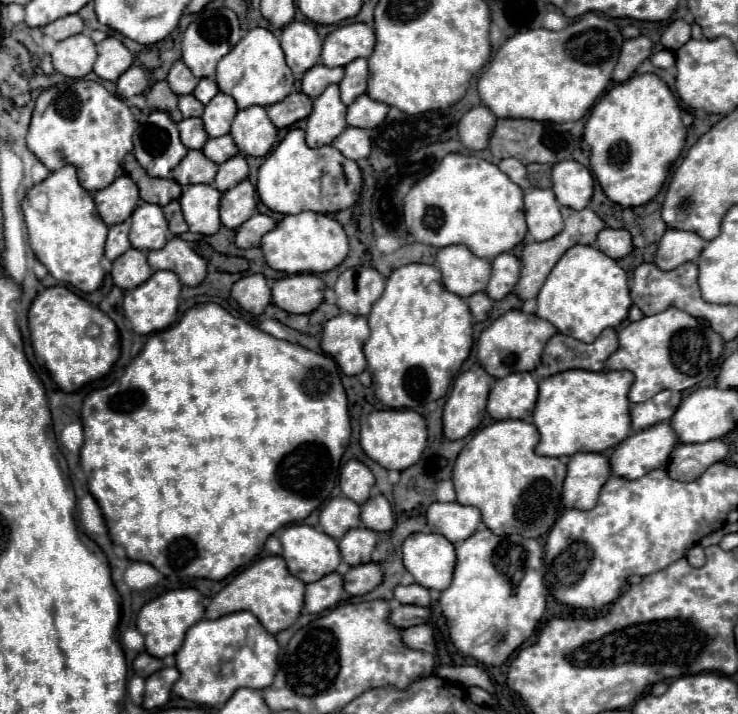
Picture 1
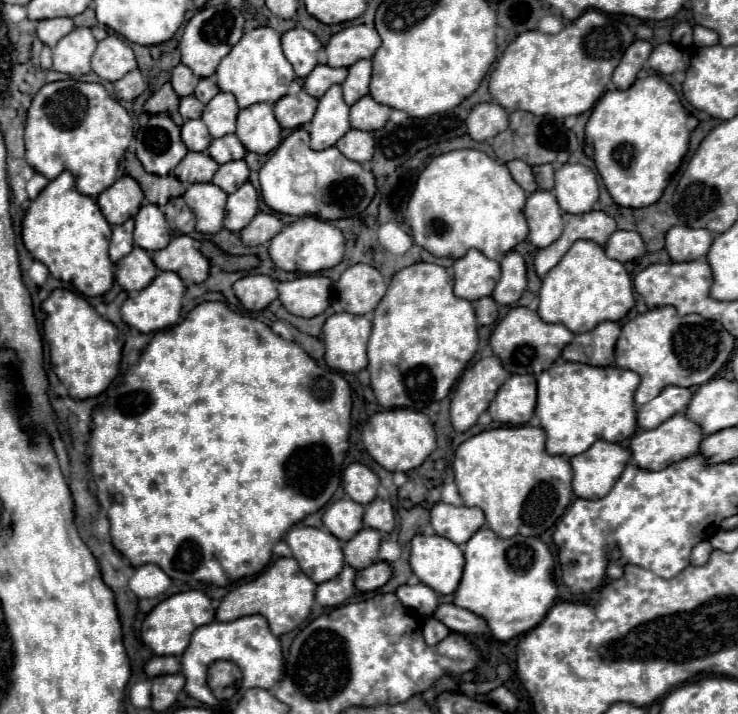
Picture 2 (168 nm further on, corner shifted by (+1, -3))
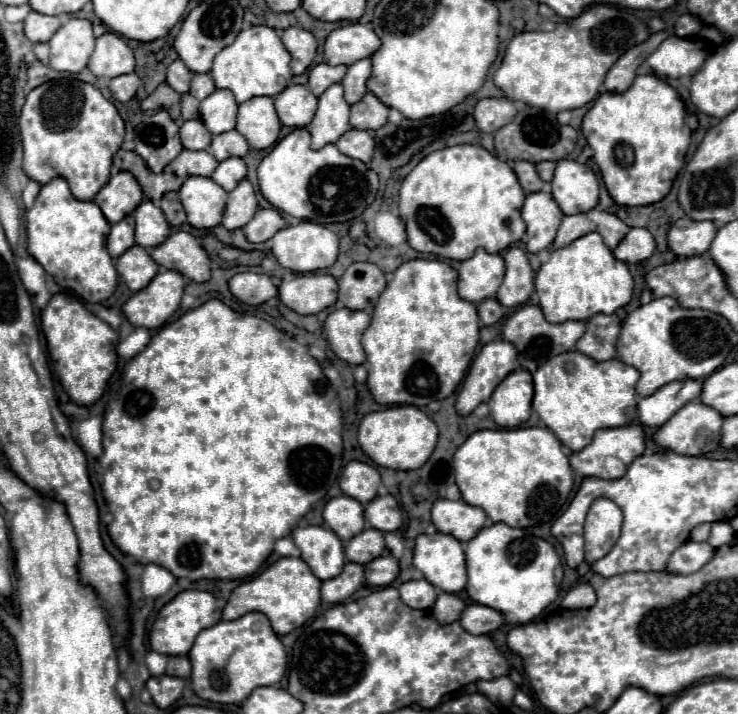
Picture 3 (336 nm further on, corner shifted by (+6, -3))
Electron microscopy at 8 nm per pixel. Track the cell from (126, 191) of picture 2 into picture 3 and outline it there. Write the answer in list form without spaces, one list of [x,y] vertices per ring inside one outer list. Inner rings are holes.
[[[119,172],[101,188],[95,196],[97,206],[103,210],[105,218],[115,224],[125,216],[133,214],[143,200],[143,190],[131,172]]]

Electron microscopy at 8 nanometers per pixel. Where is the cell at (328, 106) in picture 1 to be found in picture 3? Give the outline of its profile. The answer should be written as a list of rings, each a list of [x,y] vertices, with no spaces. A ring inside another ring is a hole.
[[[333,84],[319,96],[319,108],[313,122],[307,126],[311,134],[311,148],[319,150],[325,144],[337,142],[345,130],[349,130],[349,104],[343,98],[343,86]]]

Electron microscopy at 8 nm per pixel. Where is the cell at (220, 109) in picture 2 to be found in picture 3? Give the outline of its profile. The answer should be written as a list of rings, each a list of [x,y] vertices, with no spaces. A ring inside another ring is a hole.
[[[215,90],[201,102],[199,114],[211,134],[223,134],[235,128],[237,108],[239,106],[229,90]]]

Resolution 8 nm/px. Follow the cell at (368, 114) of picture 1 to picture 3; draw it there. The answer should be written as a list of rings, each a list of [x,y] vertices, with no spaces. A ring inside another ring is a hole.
[[[371,92],[351,106],[351,126],[359,130],[379,130],[389,116],[389,108]]]

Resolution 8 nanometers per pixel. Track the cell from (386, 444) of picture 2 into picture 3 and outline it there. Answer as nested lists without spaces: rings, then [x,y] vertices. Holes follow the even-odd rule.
[[[393,406],[379,412],[369,412],[359,424],[359,444],[363,452],[379,466],[393,470],[421,468],[435,450],[439,438],[437,424],[415,406]]]

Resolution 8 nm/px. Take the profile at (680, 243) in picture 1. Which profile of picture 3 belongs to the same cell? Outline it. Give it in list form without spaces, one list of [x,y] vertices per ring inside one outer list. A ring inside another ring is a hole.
[[[681,218],[677,220],[669,234],[669,248],[677,256],[699,256],[709,250],[713,238],[717,234],[717,226],[709,220],[691,220],[691,218]]]

